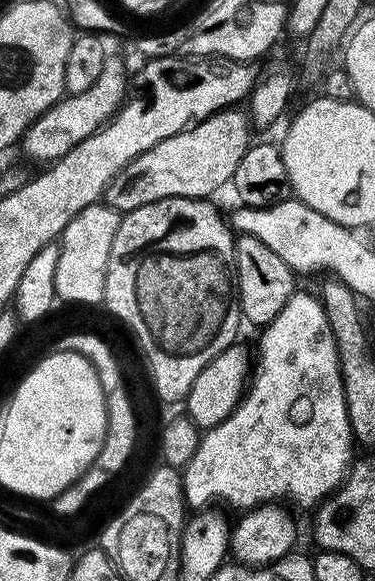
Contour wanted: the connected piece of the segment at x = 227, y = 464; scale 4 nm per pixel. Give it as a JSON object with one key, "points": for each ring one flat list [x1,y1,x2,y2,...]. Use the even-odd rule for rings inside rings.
{"points":[[294,291,289,297,283,310,269,324,264,325,261,341,257,344,257,356,255,352,255,367,251,372,251,379,247,384,247,391,242,395,241,402,235,411,223,422,219,422,215,427,208,429,202,435,199,446,191,458,191,462,183,469,183,479,185,481,185,503,190,509,205,508,208,504,213,504,216,500,222,500,225,504,230,504,233,508,240,510,252,510,258,506,269,506,274,502,281,502,286,496,293,504,298,504,301,508,316,509,318,505,329,499,338,488,341,487,342,480,345,479,354,459,353,448,355,441,353,431,347,418,347,402,345,401,345,391,343,390,343,378,341,377,341,363,337,353,337,343,331,334,331,326,327,322,325,307,321,305,320,299,309,292]]}

